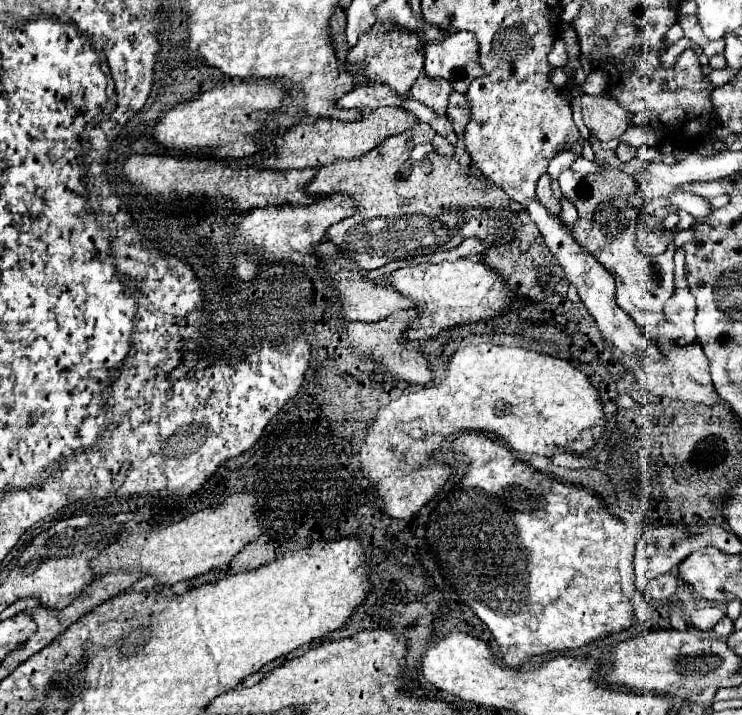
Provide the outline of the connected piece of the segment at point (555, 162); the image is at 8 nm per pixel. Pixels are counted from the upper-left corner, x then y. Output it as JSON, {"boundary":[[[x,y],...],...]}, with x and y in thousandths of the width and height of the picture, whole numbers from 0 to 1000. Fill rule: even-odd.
{"boundary":[[[756,214],[756,217],[751,217],[751,220],[743,222],[743,228],[737,234],[737,242],[743,248],[743,267],[745,270],[751,270],[751,248],[753,248],[753,242],[761,239],[761,236],[767,236],[772,222],[778,222],[775,214]]]}

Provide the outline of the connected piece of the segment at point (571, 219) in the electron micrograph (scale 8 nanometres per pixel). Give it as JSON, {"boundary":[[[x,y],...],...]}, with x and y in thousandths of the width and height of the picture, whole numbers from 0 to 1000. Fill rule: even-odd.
{"boundary":[[[753,276],[753,281],[756,281],[756,298],[753,298],[753,303],[756,303],[759,315],[764,317],[764,323],[770,323],[772,315],[775,315],[775,309],[778,309],[778,295],[775,295],[775,290],[772,290],[767,281],[761,281],[759,276]]]}

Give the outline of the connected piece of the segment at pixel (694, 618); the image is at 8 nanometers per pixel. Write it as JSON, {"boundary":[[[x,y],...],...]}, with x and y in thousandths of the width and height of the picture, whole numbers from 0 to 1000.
{"boundary":[[[947,849],[931,857],[929,863],[929,874],[942,880],[942,883],[958,883],[961,874],[977,863],[977,855],[966,852],[966,849]]]}

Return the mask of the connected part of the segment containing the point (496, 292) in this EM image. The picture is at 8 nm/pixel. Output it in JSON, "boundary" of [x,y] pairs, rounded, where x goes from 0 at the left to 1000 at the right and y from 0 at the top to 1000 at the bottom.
{"boundary":[[[627,359],[616,362],[611,368],[562,368],[551,371],[546,376],[535,376],[527,385],[519,387],[519,399],[532,401],[540,413],[554,415],[559,424],[557,435],[562,435],[562,443],[554,449],[549,463],[543,466],[546,474],[578,474],[581,469],[592,466],[600,457],[659,446],[675,441],[686,424],[689,424],[689,407],[686,401],[646,362]]]}

